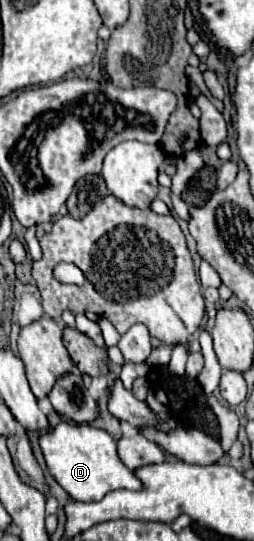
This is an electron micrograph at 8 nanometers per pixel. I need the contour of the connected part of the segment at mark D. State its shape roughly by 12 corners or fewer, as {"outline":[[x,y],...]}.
{"outline":[[61,421],[39,437],[75,501],[141,489],[103,429]]}

